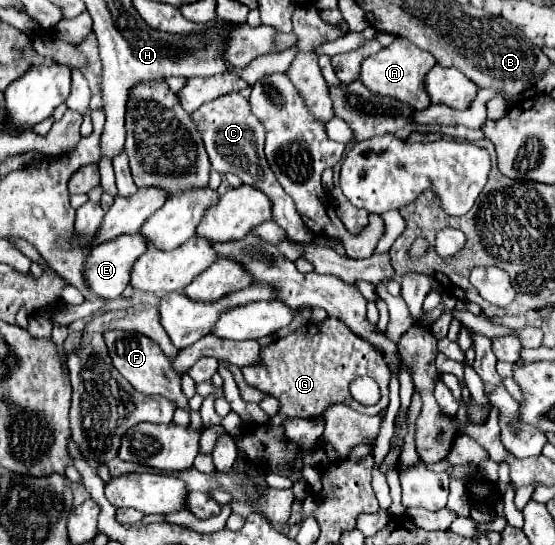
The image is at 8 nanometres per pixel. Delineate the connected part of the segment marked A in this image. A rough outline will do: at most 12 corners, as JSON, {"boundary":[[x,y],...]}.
{"boundary":[[407,39],[361,63],[375,95],[429,107],[423,75],[435,65]]}

